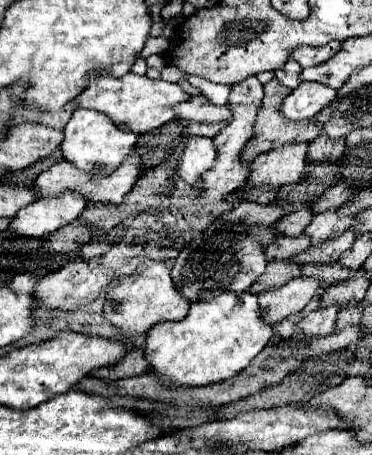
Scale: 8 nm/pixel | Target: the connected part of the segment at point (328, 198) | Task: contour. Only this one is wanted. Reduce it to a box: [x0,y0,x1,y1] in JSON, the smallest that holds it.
[312,182,354,214]

